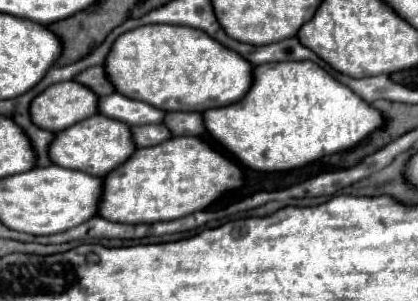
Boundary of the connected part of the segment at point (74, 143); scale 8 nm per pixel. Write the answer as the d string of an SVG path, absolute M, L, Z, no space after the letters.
M93 115L65 131L55 133L51 143L51 161L59 167L79 169L95 177L105 177L109 171L123 165L135 149L137 147L129 143L129 127L125 127L125 123L105 119L105 115Z

